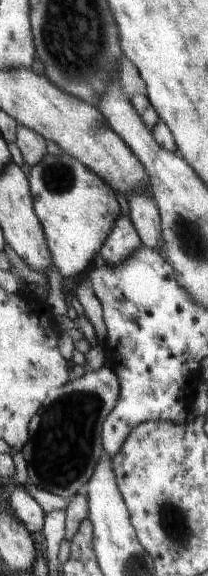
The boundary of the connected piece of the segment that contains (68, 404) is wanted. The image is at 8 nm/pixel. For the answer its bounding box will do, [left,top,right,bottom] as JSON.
[23,365,120,501]

